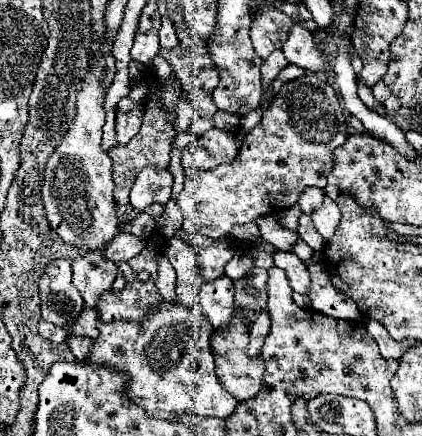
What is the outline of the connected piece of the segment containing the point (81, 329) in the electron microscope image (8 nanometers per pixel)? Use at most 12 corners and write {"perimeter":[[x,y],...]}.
{"perimeter":[[95,310],[83,314],[73,322],[71,334],[97,338],[99,316]]}

